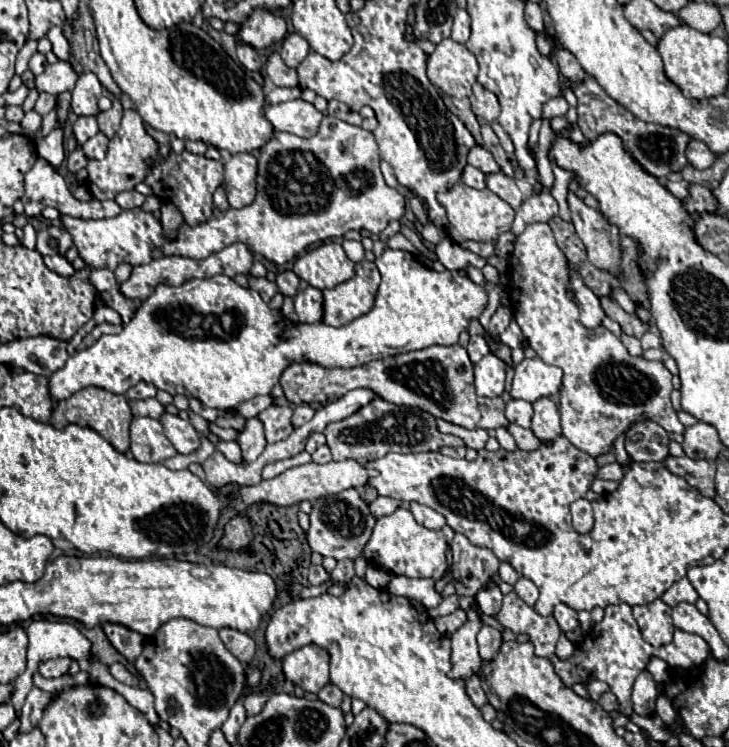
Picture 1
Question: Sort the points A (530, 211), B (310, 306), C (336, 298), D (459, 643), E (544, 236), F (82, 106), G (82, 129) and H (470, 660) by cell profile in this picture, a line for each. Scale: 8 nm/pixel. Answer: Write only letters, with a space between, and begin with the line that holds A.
A
B
C
D H
E
F
G

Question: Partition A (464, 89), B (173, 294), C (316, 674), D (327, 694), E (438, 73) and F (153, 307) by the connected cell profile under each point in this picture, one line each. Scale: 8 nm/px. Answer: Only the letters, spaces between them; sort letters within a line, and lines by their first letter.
A E
B F
C
D

